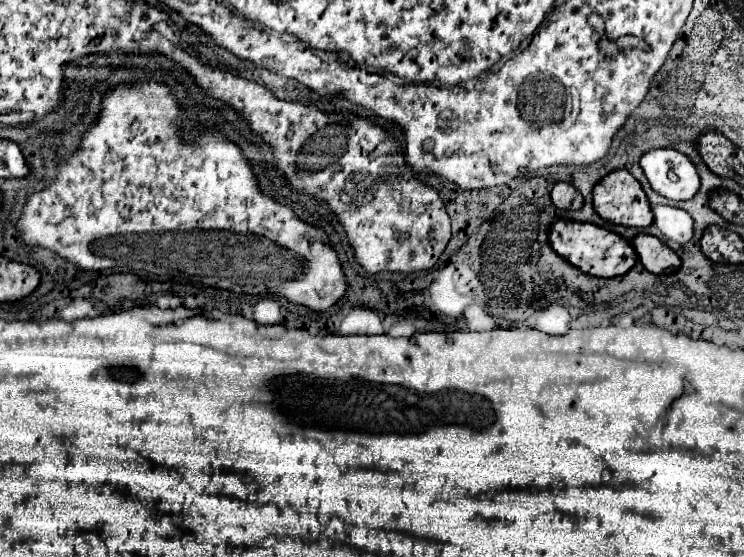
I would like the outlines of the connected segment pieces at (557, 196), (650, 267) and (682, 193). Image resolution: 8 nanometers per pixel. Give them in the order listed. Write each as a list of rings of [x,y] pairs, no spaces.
[[[556,182],[552,186],[550,198],[552,198],[554,206],[562,208],[562,210],[570,210],[572,206],[574,206],[574,210],[578,210],[584,204],[580,192],[572,184],[566,184],[566,182]]]
[[[638,234],[632,240],[632,246],[642,266],[652,274],[668,274],[680,266],[680,258],[676,256],[676,252],[652,234]]]
[[[648,150],[640,158],[640,166],[652,190],[670,200],[690,200],[700,188],[696,168],[678,150]]]

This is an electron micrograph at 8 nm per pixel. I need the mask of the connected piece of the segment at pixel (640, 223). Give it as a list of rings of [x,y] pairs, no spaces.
[[[628,170],[606,174],[592,190],[594,210],[608,222],[620,226],[648,228],[652,224],[650,202],[640,182]]]

